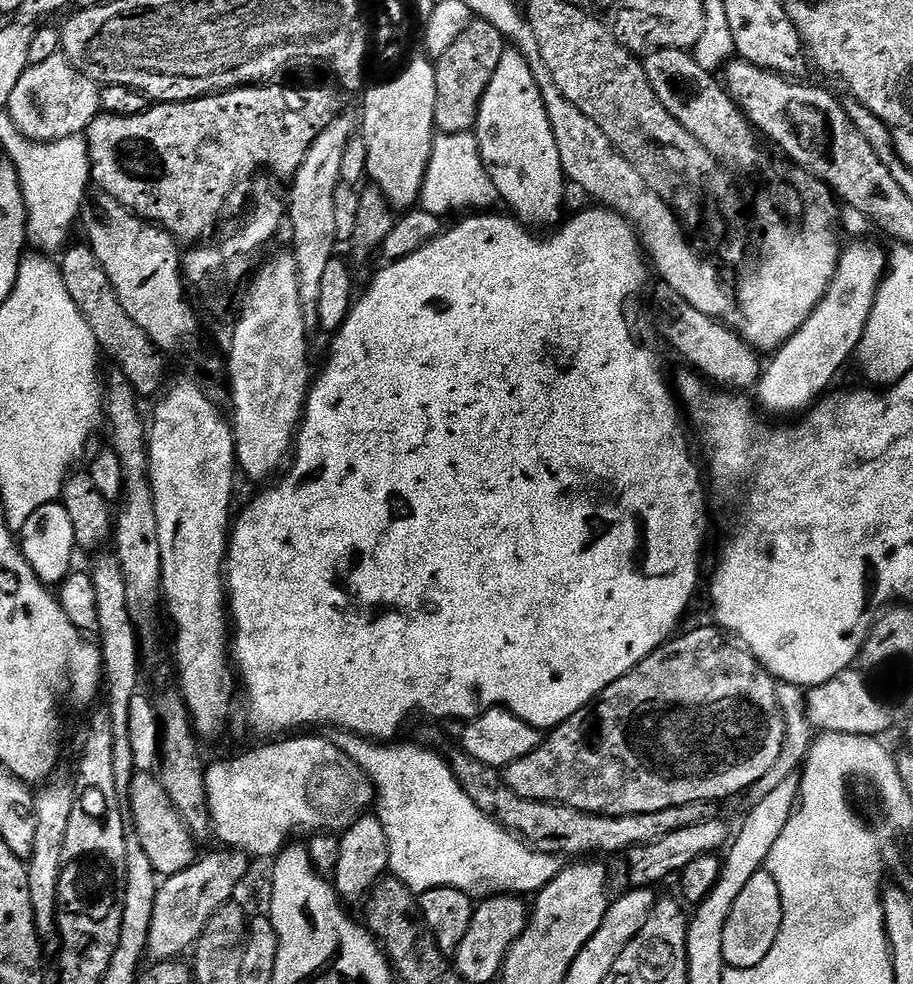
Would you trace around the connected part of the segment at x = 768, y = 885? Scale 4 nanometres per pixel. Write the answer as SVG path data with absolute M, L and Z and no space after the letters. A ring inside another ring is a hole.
M762 870L746 882L730 918L726 918L726 930L722 930L722 954L729 968L753 968L770 954L782 926L782 894L772 883L767 871Z

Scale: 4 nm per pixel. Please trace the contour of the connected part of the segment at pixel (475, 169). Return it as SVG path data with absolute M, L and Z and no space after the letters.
M463 132L462 134L450 134L449 136L440 134L433 139L432 153L428 169L422 182L420 191L419 207L425 212L434 214L441 218L447 218L451 212L460 212L456 214L468 214L473 210L488 210L492 203L497 203L498 197L496 187L486 170L486 166L480 157L478 142L472 132Z

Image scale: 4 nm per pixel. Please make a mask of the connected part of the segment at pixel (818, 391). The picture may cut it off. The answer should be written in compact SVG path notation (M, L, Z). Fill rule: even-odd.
M852 242L840 253L838 270L828 293L810 316L767 361L758 385L760 404L772 416L804 414L829 391L848 359L857 355L866 322L872 313L889 253L876 244ZM795 412L800 412L796 413Z

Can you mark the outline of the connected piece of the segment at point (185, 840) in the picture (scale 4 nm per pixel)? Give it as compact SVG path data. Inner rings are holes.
M137 771L132 779L132 788L128 791L126 797L127 803L132 803L132 812L130 808L130 824L138 834L138 842L142 842L142 850L146 850L146 858L150 858L150 866L154 866L157 877L173 876L182 870L195 864L198 859L198 841L192 837L192 831L184 825L184 820L178 814L178 810L170 802L166 790L160 785L159 779L152 772Z

